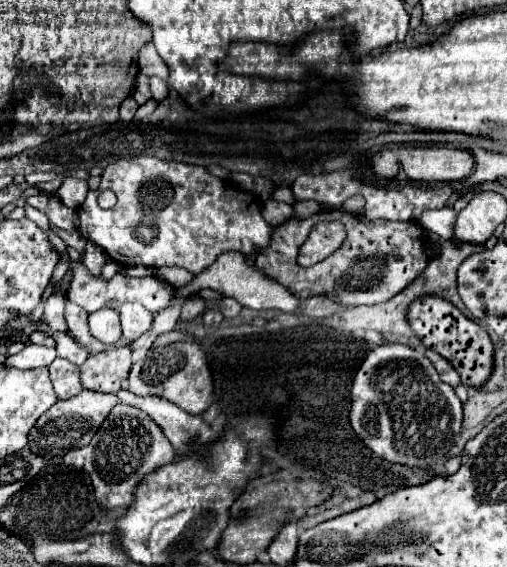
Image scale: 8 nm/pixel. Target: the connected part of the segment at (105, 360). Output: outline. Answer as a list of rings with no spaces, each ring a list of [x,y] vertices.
[[[130,346],[90,354],[80,366],[82,386],[96,392],[118,392],[126,386],[132,368]]]

